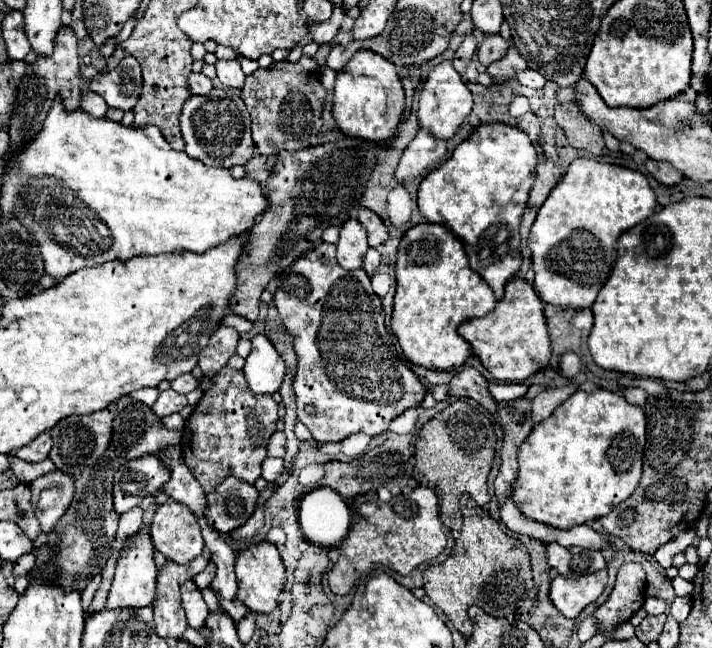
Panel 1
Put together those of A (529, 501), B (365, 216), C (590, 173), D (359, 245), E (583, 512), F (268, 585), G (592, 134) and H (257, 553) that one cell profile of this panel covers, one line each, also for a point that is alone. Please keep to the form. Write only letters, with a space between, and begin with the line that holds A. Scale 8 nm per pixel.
A E
B
C
D
F H
G

